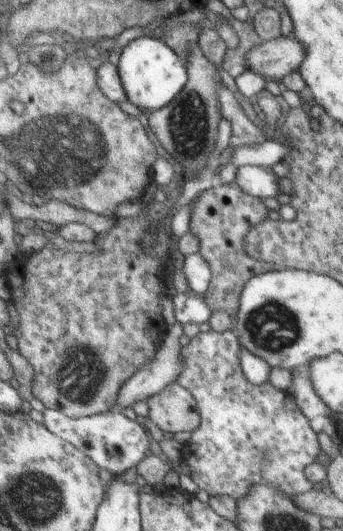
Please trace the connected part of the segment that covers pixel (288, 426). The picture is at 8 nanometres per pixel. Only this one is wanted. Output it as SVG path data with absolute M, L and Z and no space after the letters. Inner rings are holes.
M211 329L199 332L189 339L189 343L180 347L182 368L174 379L186 389L197 402L199 425L190 433L187 443L190 459L187 460L189 479L197 489L205 491L209 497L230 497L235 503L243 500L252 486L270 486L278 488L281 494L292 496L311 489L305 476L305 469L319 455L319 443L315 433L309 429L307 419L293 403L293 397L287 391L279 391L265 380L252 384L242 372L241 353L234 332L214 332Z

